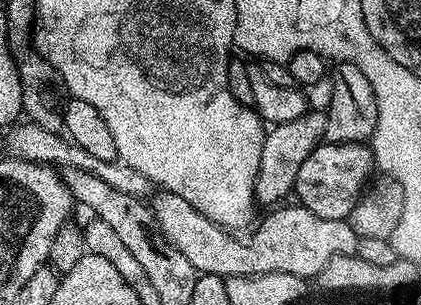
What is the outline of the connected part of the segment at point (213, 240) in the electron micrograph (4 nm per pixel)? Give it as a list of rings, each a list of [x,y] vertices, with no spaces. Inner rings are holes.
[[[165,191],[159,194],[152,201],[152,208],[160,231],[172,243],[172,247],[176,247],[180,255],[185,255],[192,267],[196,267],[200,275],[207,273],[227,279],[264,275],[266,272],[288,272],[290,275],[314,279],[328,259],[358,252],[358,237],[352,231],[349,220],[320,219],[320,215],[312,215],[312,211],[308,211],[301,203],[287,204],[267,212],[270,214],[262,222],[259,220],[249,230],[251,233],[247,237],[238,237],[242,235],[235,235],[196,211],[188,199],[180,199],[180,195]]]

